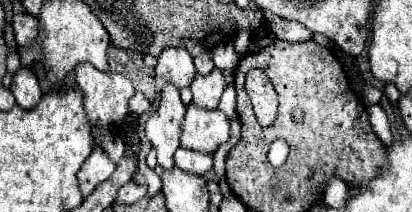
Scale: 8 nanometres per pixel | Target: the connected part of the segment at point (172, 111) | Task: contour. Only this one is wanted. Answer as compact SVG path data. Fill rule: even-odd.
M166 83L166 87L162 89L160 105L156 109L156 117L152 113L152 117L148 117L148 121L146 121L146 137L158 153L158 165L162 165L164 169L174 167L172 157L174 157L174 151L180 147L180 125L184 121L184 113L186 113L186 105L180 99L180 89L172 83Z

